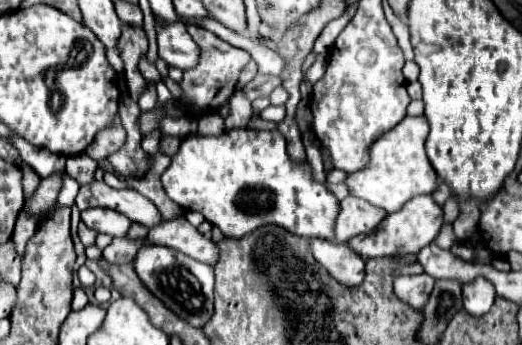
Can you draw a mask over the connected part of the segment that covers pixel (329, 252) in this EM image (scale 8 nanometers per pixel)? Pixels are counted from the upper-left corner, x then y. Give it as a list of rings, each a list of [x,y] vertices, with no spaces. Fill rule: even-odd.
[[[312,238],[310,246],[314,258],[328,270],[328,274],[332,274],[334,280],[348,288],[360,286],[360,282],[364,280],[364,260],[348,250],[348,246],[334,244],[322,238]]]

